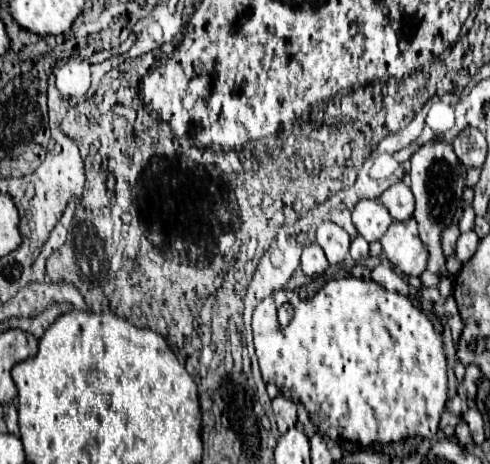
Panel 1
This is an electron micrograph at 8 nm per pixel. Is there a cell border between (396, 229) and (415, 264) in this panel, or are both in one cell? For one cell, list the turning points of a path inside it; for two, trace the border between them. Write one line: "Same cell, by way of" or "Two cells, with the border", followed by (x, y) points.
Same cell, by way of (407, 248)

